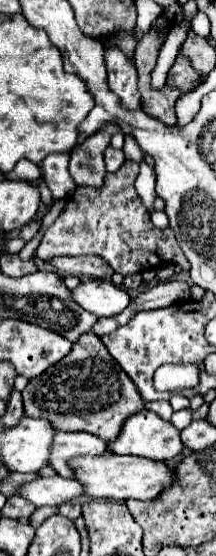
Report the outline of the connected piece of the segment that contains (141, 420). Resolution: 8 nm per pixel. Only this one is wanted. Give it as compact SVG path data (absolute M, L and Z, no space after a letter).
M139 411L125 419L121 433L109 451L115 455L137 455L153 461L169 461L183 451L179 431L151 411Z

